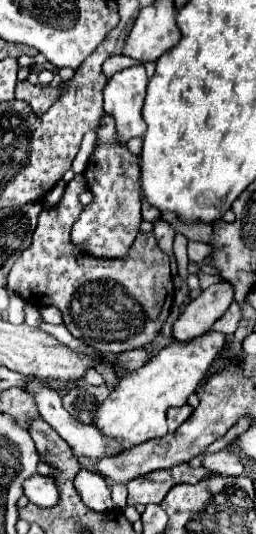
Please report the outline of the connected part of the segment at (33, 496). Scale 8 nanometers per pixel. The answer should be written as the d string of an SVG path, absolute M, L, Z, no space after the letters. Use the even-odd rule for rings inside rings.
M34 474L32 478L22 482L22 490L24 490L24 496L32 504L38 504L38 506L44 506L44 508L56 504L56 500L58 500L56 484L52 484L52 478L48 478L48 476Z

